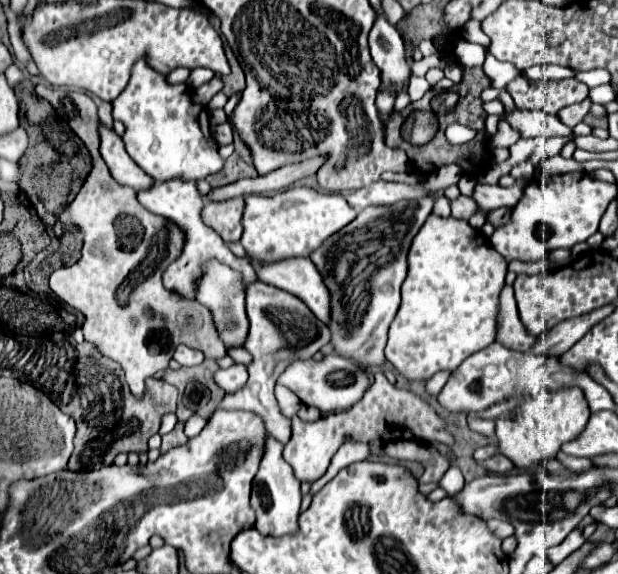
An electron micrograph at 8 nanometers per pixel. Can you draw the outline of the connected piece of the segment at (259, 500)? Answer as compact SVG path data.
M274 437L264 439L264 455L260 459L258 473L252 481L252 509L256 511L256 529L262 535L286 535L298 529L300 515L300 481L294 477L290 465L282 459L284 445Z

